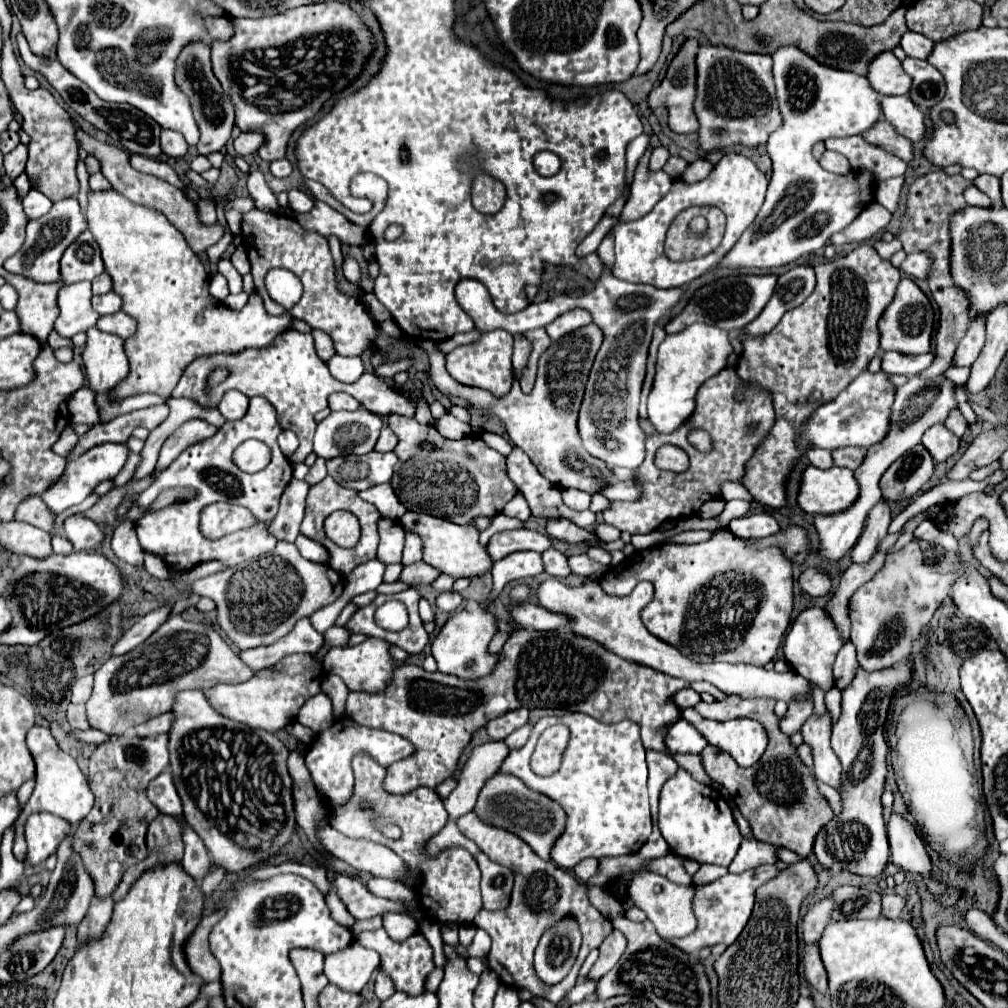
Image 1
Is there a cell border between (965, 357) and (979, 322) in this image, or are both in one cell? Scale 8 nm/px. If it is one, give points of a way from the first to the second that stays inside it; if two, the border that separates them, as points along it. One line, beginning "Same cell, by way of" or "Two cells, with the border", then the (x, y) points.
Same cell, by way of (975, 346)

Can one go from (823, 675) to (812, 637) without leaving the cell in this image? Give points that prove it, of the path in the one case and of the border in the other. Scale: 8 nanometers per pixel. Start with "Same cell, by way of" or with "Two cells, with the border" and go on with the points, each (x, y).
Same cell, by way of (813, 656)

